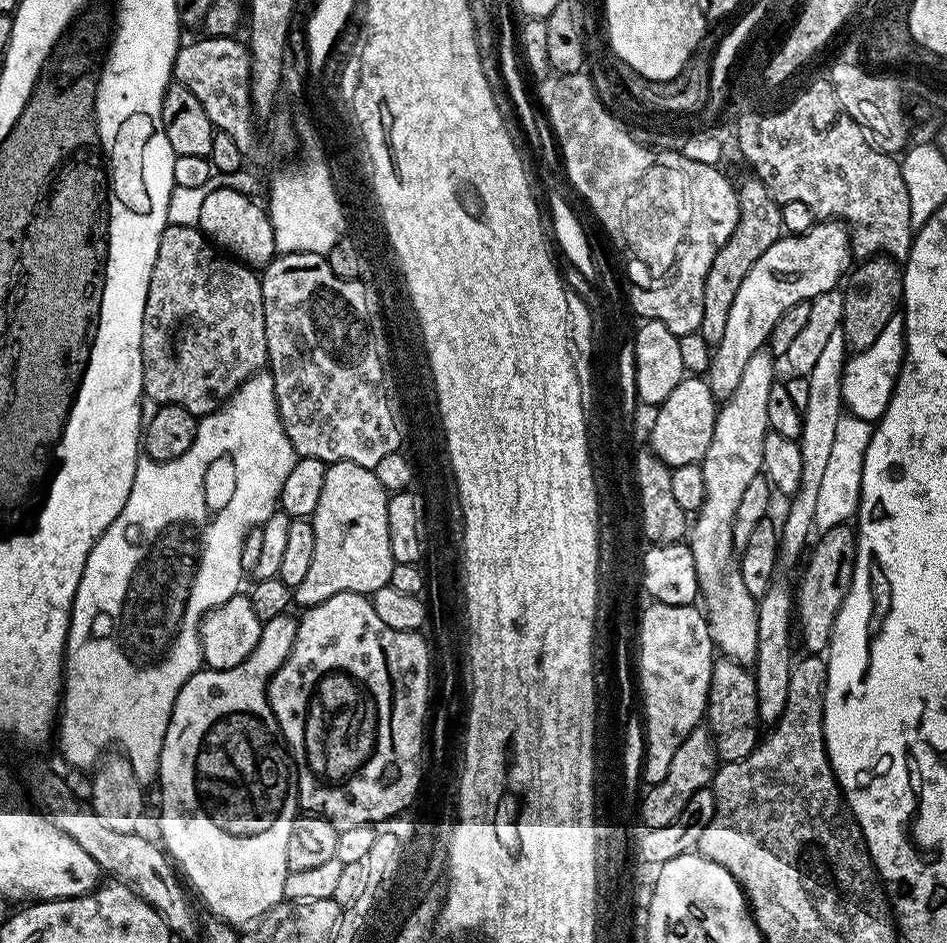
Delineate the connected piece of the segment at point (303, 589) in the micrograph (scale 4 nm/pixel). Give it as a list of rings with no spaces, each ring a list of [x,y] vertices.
[[[334,462],[328,465],[322,495],[318,498],[318,506],[310,517],[314,526],[314,558],[310,561],[310,571],[306,573],[306,578],[302,578],[302,582],[298,582],[294,589],[295,603],[301,604],[301,609],[318,606],[326,602],[326,598],[334,598],[334,594],[371,594],[391,585],[392,571],[397,562],[390,550],[389,495],[371,468],[358,466],[358,462]]]

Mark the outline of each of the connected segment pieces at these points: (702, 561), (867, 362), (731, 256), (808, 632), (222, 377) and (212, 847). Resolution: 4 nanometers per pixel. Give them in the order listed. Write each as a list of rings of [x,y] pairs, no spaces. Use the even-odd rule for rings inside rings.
[[[761,350],[746,362],[746,371],[738,382],[734,394],[719,405],[714,422],[714,438],[710,450],[706,450],[700,464],[706,478],[706,498],[690,524],[690,547],[694,554],[694,570],[698,574],[702,608],[708,617],[708,629],[713,645],[720,648],[729,660],[751,665],[756,659],[758,626],[756,609],[758,602],[746,591],[738,563],[738,549],[732,540],[734,514],[738,502],[746,491],[746,485],[761,475],[763,442],[768,432],[766,406],[770,390],[777,379],[774,357],[771,351]]]
[[[896,313],[887,323],[884,334],[878,342],[866,351],[855,353],[849,357],[844,366],[842,394],[845,407],[851,415],[860,417],[868,423],[875,423],[885,413],[886,406],[893,396],[898,374],[905,354],[905,318],[903,313]]]
[[[755,174],[749,175],[749,180],[739,181],[736,197],[738,198],[736,229],[718,250],[718,254],[714,254],[714,262],[710,262],[710,270],[706,274],[700,299],[702,322],[699,331],[702,338],[706,338],[706,342],[713,346],[722,342],[726,321],[730,318],[730,306],[738,294],[738,289],[742,287],[746,274],[750,274],[750,266],[754,266],[754,262],[758,262],[758,258],[762,258],[762,254],[766,254],[766,250],[770,250],[770,246],[774,246],[774,242],[778,242],[784,232],[780,205]]]
[[[851,523],[839,524],[834,530],[819,533],[818,539],[820,541],[817,544],[815,541],[807,553],[808,565],[804,568],[800,589],[797,587],[794,592],[798,636],[804,639],[803,651],[808,654],[827,653],[838,610],[850,590],[852,563],[856,560],[856,529]]]
[[[169,224],[162,234],[146,294],[142,362],[144,396],[152,399],[156,406],[182,406],[197,418],[211,416],[249,376],[256,375],[267,365],[266,318],[260,276],[252,268],[217,251],[198,227]]]
[[[285,614],[278,618],[263,621],[260,629],[258,646],[244,661],[230,670],[214,672],[201,670],[196,672],[184,683],[178,698],[174,702],[172,717],[166,730],[166,738],[160,755],[160,836],[162,847],[174,861],[177,869],[182,873],[183,879],[194,891],[200,895],[200,900],[209,908],[211,915],[218,920],[225,920],[233,926],[248,926],[269,912],[275,904],[284,899],[284,883],[288,877],[288,863],[286,862],[286,849],[290,843],[290,826],[294,826],[294,818],[298,815],[298,801],[296,799],[296,782],[294,779],[294,765],[290,753],[280,735],[280,727],[276,721],[274,710],[268,701],[268,681],[286,662],[290,650],[294,646],[296,637],[297,617]]]

